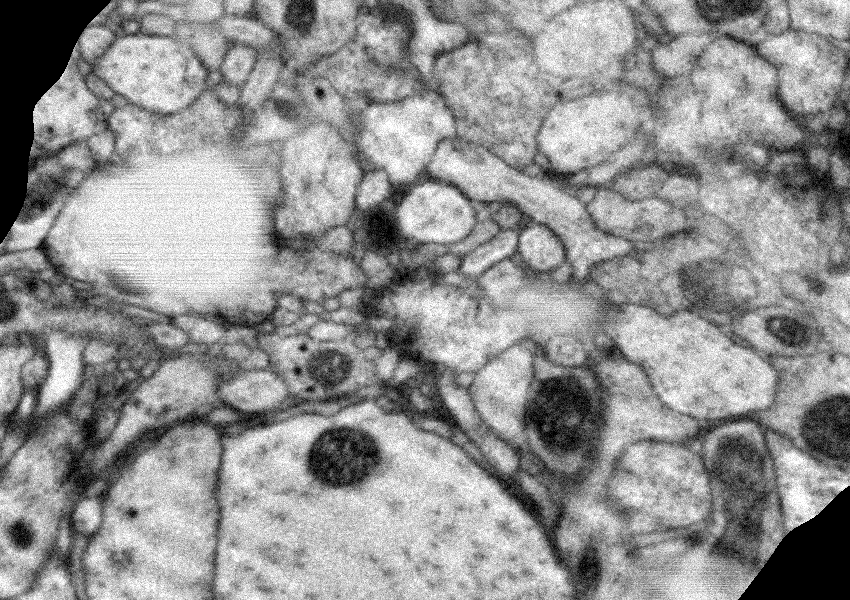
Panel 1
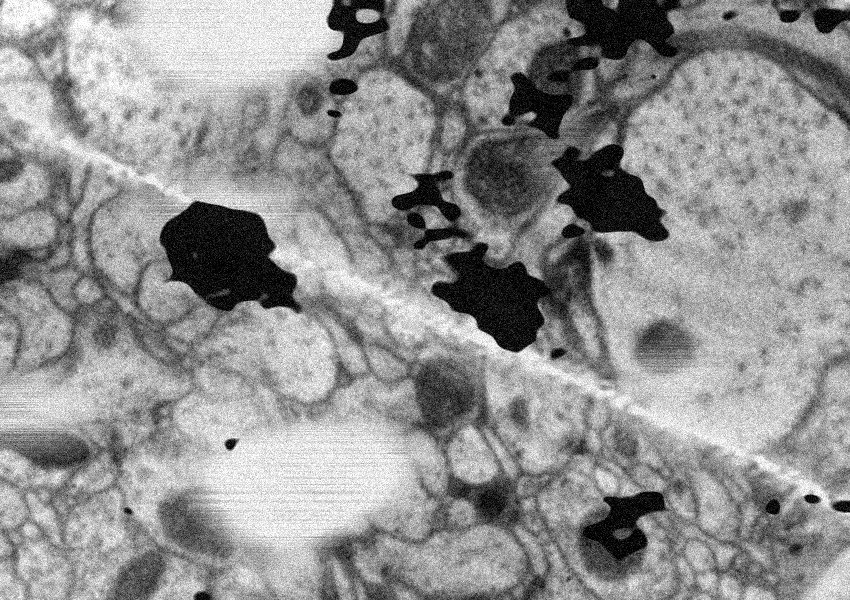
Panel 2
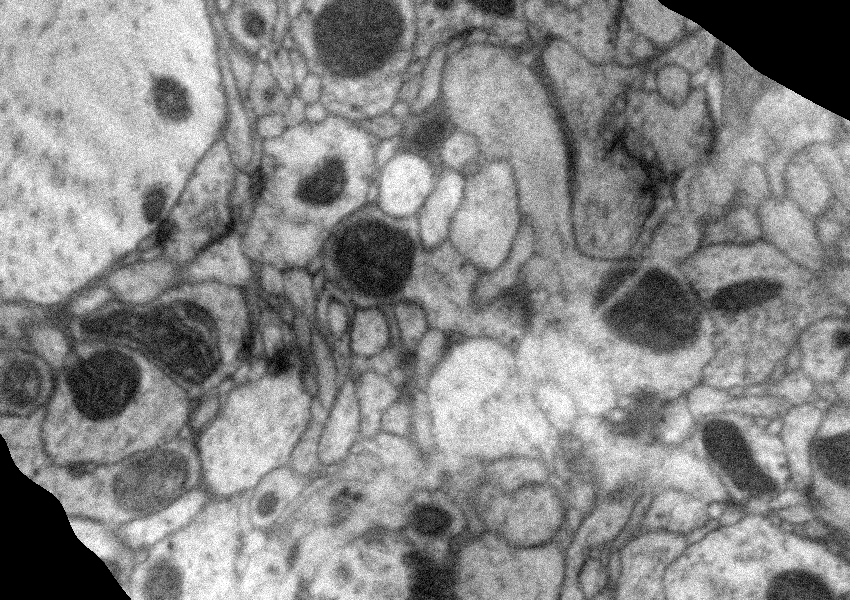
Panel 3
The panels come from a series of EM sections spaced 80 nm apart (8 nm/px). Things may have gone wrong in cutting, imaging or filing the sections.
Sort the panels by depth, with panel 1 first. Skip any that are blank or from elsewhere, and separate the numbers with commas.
1, 2, 3

